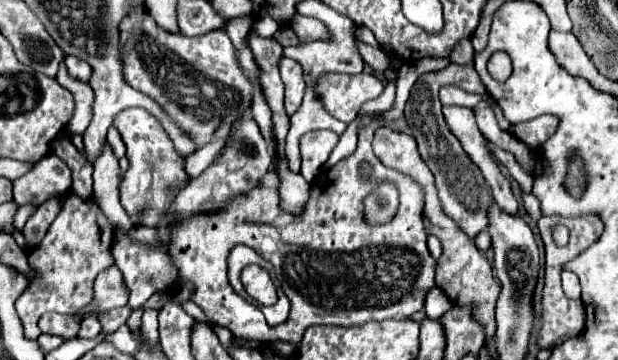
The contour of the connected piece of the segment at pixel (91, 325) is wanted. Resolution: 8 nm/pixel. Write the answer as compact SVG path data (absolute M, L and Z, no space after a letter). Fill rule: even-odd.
M85 318L80 326L80 336L78 338L96 338L102 330L102 324L96 318Z

